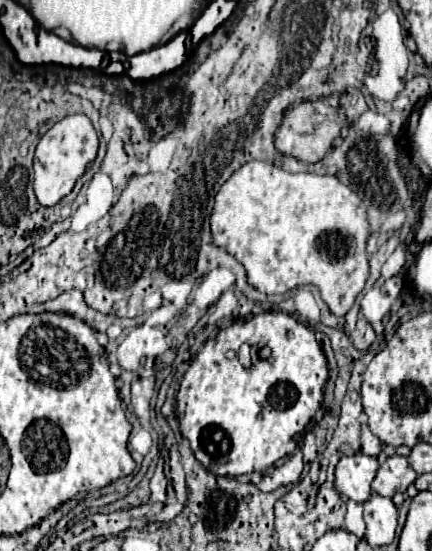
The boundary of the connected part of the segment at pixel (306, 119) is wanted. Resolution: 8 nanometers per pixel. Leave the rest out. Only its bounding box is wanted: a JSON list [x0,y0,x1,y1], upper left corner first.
[274,101,340,163]

